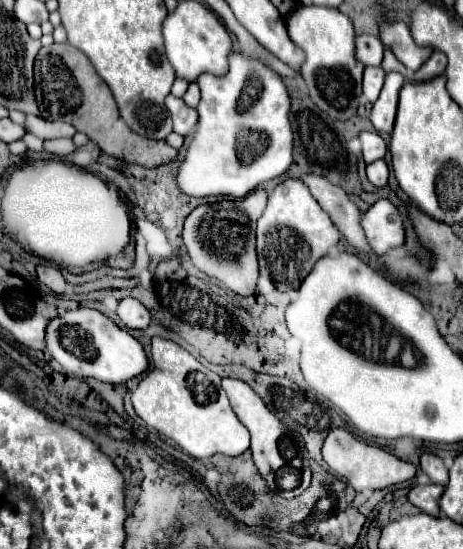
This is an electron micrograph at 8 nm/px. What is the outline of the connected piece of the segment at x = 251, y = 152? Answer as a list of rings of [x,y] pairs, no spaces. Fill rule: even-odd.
[[[239,48],[233,50],[229,72],[223,78],[203,74],[197,80],[201,88],[201,102],[197,106],[199,124],[181,162],[175,182],[187,196],[237,196],[243,198],[261,182],[281,176],[293,162],[293,132],[289,124],[291,100],[281,82],[281,76],[261,64],[247,60]],[[249,78],[257,78],[263,86],[261,96],[245,110],[239,112],[239,96]]]

